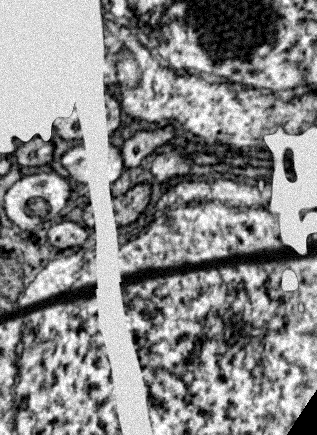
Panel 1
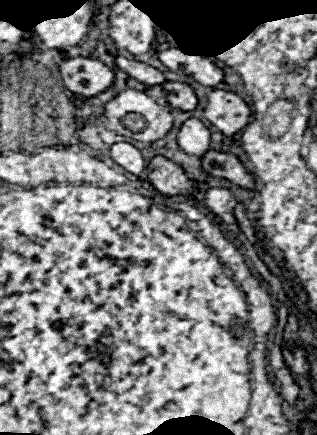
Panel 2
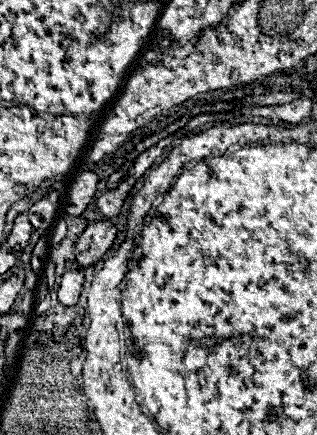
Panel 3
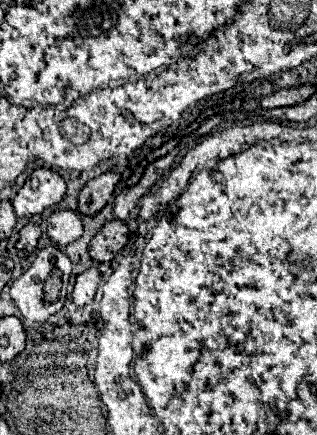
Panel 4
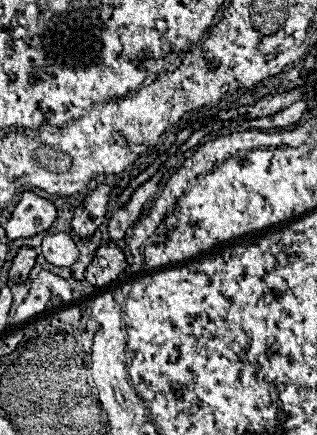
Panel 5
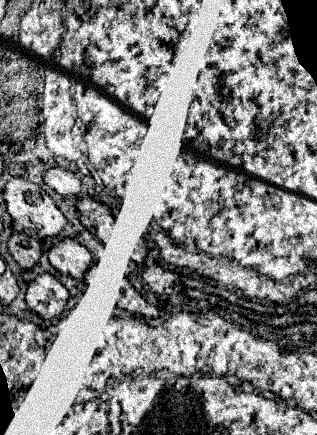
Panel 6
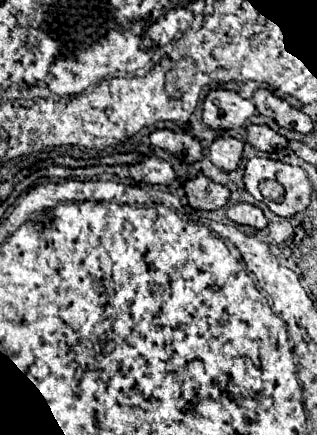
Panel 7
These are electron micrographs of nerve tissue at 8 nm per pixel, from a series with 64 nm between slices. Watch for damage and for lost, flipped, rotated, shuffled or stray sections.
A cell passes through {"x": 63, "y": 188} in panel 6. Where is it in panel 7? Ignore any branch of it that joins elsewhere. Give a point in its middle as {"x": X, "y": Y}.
{"x": 244, "y": 214}

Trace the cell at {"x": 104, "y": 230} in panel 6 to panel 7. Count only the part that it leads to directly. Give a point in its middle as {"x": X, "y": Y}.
{"x": 203, "y": 196}

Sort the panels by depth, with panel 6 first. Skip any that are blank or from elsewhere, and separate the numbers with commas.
6, 1, 2, 7, 5, 4, 3

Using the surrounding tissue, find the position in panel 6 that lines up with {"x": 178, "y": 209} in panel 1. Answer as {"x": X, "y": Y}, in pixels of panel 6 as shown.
{"x": 179, "y": 235}

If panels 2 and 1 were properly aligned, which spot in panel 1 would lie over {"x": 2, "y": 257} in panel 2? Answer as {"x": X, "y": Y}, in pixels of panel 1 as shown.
{"x": 80, "y": 364}

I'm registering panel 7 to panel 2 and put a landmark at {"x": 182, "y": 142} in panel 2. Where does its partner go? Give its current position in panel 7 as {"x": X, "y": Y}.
{"x": 223, "y": 158}

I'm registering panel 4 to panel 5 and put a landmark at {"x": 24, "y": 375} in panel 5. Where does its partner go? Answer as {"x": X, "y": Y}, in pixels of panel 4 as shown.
{"x": 27, "y": 373}

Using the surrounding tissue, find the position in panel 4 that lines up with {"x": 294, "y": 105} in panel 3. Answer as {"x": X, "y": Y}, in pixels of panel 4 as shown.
{"x": 304, "y": 109}

